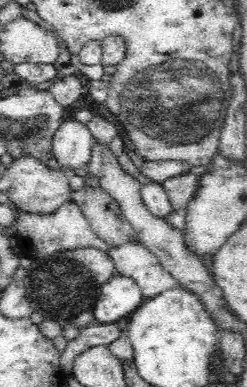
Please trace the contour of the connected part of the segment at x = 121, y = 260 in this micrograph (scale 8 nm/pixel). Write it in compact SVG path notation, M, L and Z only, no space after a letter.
M127 238L110 247L108 255L121 276L132 278L143 293L143 298L153 298L178 282L163 267L159 260L143 243Z

